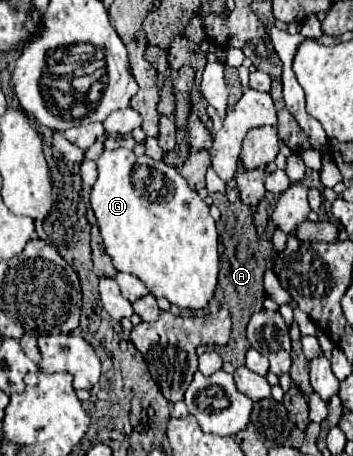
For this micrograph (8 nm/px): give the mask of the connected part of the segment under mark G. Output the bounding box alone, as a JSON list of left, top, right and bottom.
[90,147,220,309]

